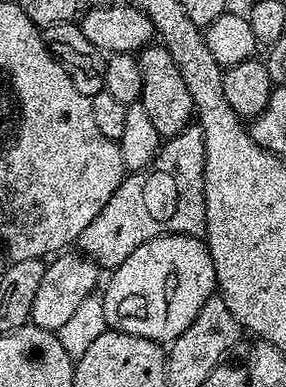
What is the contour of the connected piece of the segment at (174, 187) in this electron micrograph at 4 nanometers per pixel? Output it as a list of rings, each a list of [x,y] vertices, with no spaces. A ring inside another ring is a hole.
[[[189,126],[181,134],[170,137],[160,147],[159,155],[149,168],[124,175],[113,198],[105,202],[105,210],[101,210],[101,214],[81,230],[78,251],[91,257],[100,269],[114,270],[129,258],[129,254],[133,254],[133,250],[137,250],[137,246],[145,246],[145,242],[158,236],[202,237],[207,230],[206,162],[206,142],[201,127]]]

